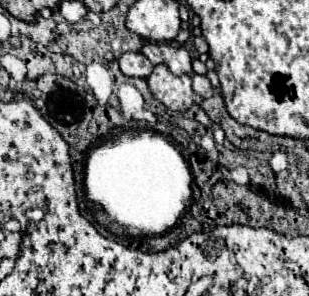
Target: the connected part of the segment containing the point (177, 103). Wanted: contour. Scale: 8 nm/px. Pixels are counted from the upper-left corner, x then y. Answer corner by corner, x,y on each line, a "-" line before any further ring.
155,65
147,79
149,91
157,101
161,101
171,111
187,111
195,101
189,75
173,75
167,65

